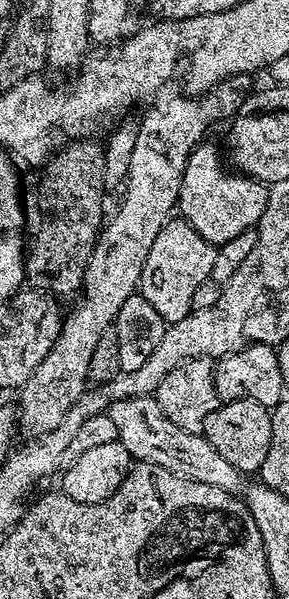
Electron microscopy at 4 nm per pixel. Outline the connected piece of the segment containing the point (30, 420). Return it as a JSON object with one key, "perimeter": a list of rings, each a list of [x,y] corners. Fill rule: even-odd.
{"perimeter":[[[236,76],[228,78],[226,82],[218,82],[198,96],[179,93],[171,94],[168,98],[156,97],[143,118],[138,119],[137,145],[129,160],[129,172],[122,191],[123,203],[112,218],[110,215],[106,219],[99,232],[87,261],[83,288],[77,298],[79,303],[72,308],[71,315],[68,313],[64,317],[61,332],[53,348],[49,348],[49,356],[45,356],[45,360],[33,368],[33,376],[29,376],[29,380],[25,380],[18,391],[17,418],[22,429],[24,426],[31,436],[50,434],[62,426],[69,408],[88,389],[89,360],[104,332],[114,327],[121,304],[125,304],[125,300],[138,291],[141,268],[145,268],[145,256],[149,256],[149,248],[153,248],[157,232],[161,232],[178,207],[181,180],[189,164],[191,151],[206,139],[203,137],[214,122],[222,118],[230,119],[239,113],[239,105],[249,90],[247,82],[246,77]]]}

